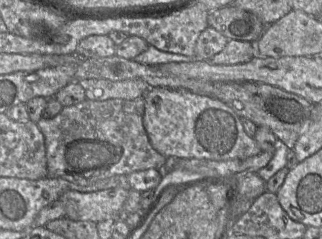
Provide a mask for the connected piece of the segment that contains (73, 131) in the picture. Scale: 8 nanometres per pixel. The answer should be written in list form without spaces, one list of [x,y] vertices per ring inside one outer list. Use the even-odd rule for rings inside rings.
[[[143,97],[133,100],[108,99],[83,102],[63,107],[53,118],[41,118],[36,124],[44,136],[46,150],[47,176],[64,178],[70,182],[87,185],[114,175],[125,175],[146,170],[164,170],[166,157],[157,152],[151,145],[143,125],[145,101]]]

